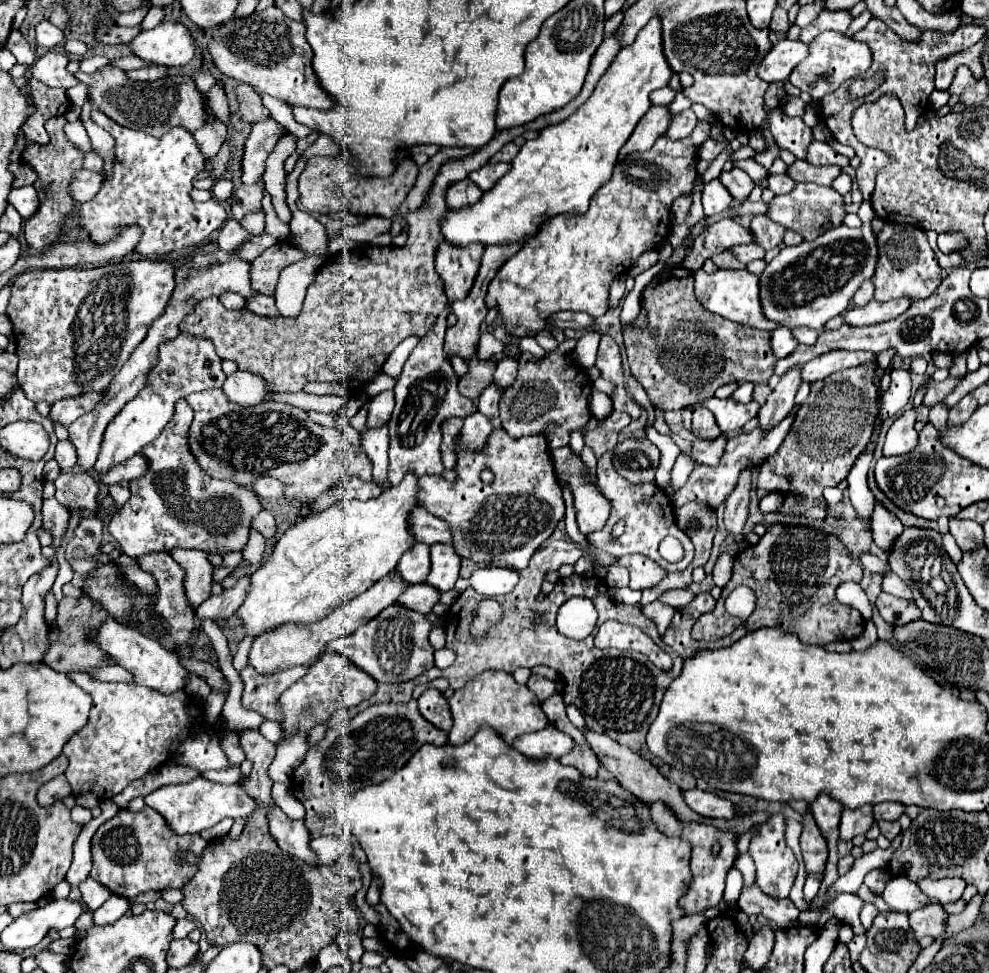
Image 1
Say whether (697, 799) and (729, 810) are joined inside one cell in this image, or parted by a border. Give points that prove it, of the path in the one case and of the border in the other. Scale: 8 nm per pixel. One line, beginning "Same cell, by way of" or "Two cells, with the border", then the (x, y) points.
Same cell, by way of (713, 803)

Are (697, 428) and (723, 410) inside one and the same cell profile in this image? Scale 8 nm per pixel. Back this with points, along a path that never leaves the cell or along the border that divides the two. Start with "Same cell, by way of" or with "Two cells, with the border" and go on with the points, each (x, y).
Two cells, with the border (702, 405), (704, 407), (707, 407), (707, 410), (710, 410), (711, 414), (714, 414), (715, 422), (718, 424), (719, 430), (722, 430), (722, 433)

